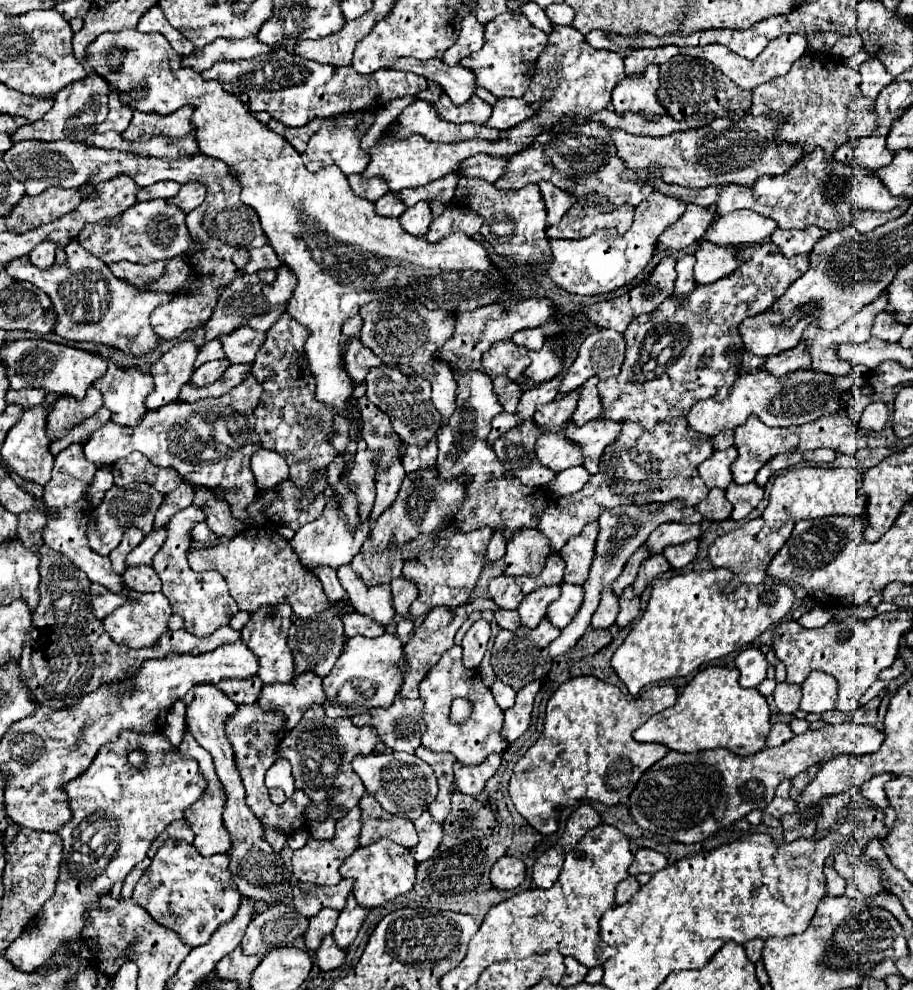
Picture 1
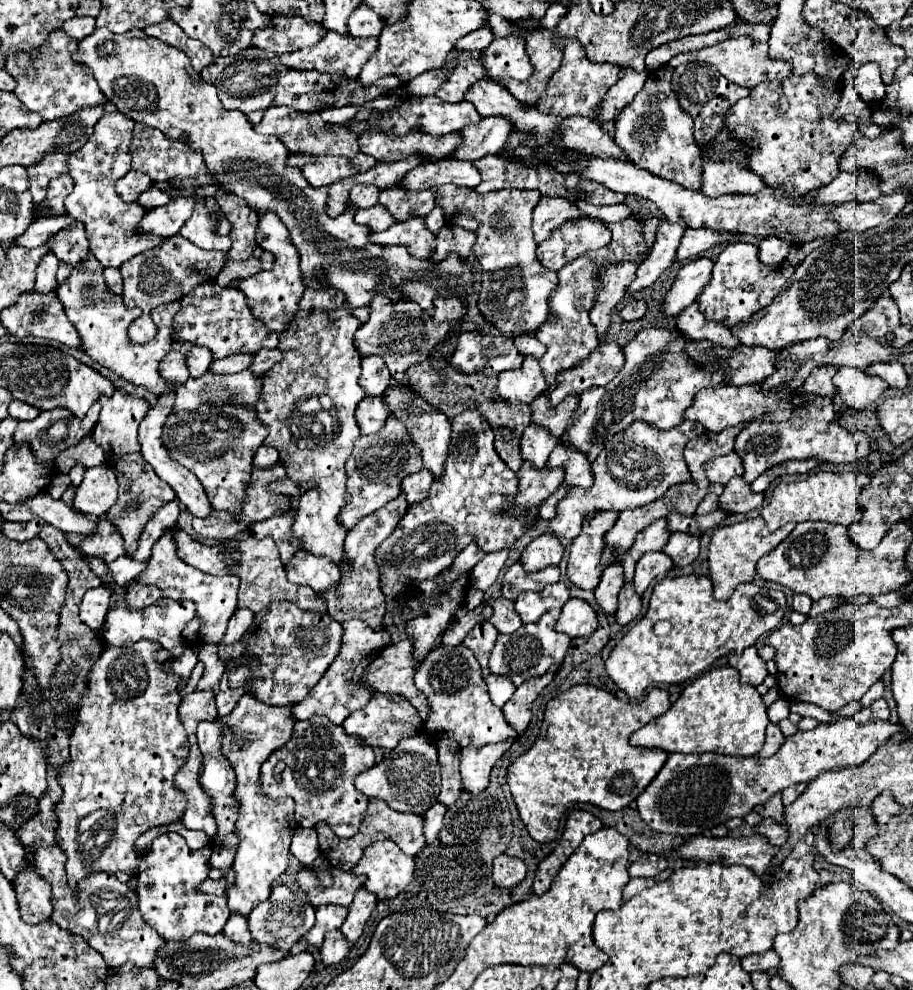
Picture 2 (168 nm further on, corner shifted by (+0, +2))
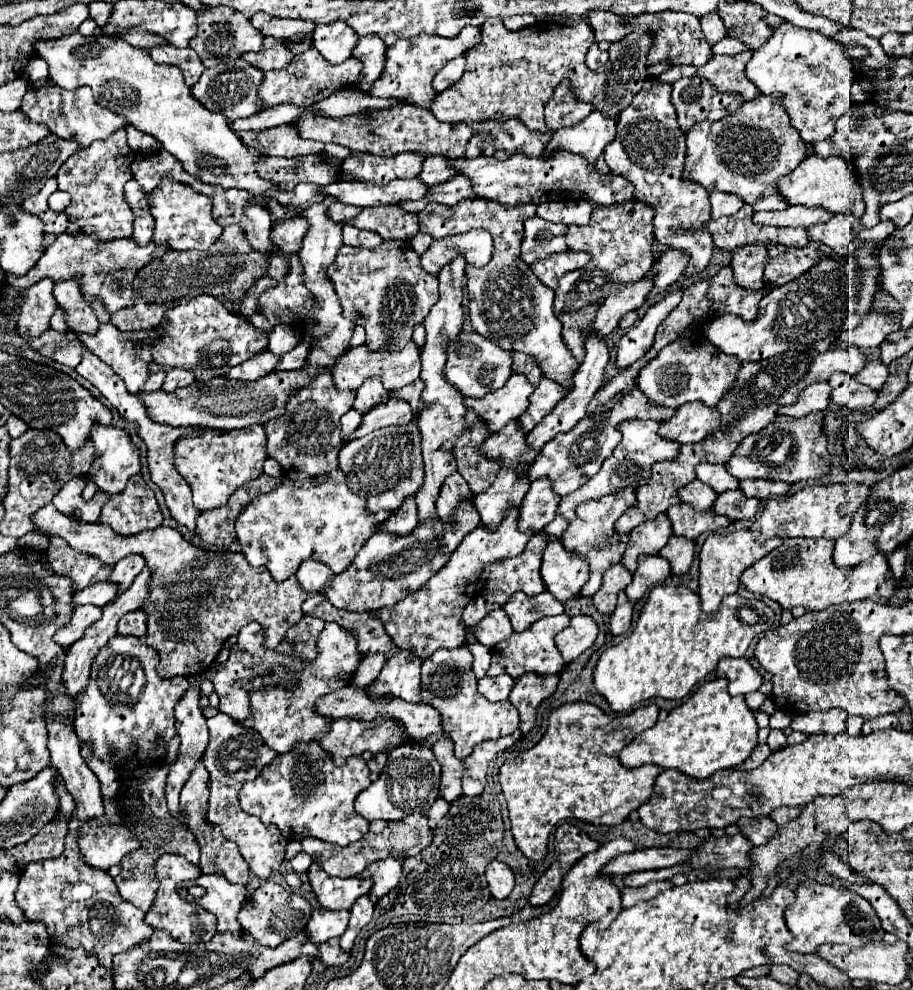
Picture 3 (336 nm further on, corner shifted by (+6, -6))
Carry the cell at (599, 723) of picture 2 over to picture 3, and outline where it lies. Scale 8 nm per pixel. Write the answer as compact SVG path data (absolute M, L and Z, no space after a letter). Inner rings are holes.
M566 703L552 711L548 731L534 749L520 753L514 759L508 759L500 767L500 783L510 811L510 829L518 849L532 861L542 861L548 851L550 831L564 819L580 819L592 825L618 825L628 819L632 811L644 805L652 793L654 783L660 773L658 767L646 765L638 769L626 769L618 761L618 753L642 731L652 727L658 719L658 707L654 703L642 705L630 715L616 715L614 719L602 713L596 705L590 703Z

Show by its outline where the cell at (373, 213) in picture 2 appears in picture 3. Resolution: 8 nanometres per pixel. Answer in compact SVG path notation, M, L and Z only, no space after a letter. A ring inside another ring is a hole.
M344 225L344 245L374 249L380 243L382 243L382 237L378 237L378 233L370 233L370 231L354 229L352 225Z

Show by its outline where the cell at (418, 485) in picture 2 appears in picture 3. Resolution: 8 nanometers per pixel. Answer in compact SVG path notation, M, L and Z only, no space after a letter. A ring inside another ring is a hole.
M410 497L410 501L406 501L406 505L402 505L402 509L398 509L396 515L392 515L384 523L384 529L392 535L404 537L404 535L410 535L416 529L416 525L418 525L416 505L414 505L414 497Z

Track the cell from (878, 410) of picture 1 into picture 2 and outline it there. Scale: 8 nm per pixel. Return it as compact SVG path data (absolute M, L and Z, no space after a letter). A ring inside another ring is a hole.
M840 367L834 375L834 385L844 385L844 403L854 409L866 409L888 389L880 377L852 367Z

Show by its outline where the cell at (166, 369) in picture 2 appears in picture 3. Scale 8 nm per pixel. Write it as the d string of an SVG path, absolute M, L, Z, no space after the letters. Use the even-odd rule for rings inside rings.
M158 371L158 373L150 375L150 377L148 377L148 381L142 385L142 391L144 391L144 393L158 391L158 389L162 387L162 381L164 381L164 377L166 377L166 373L164 373L164 371Z

